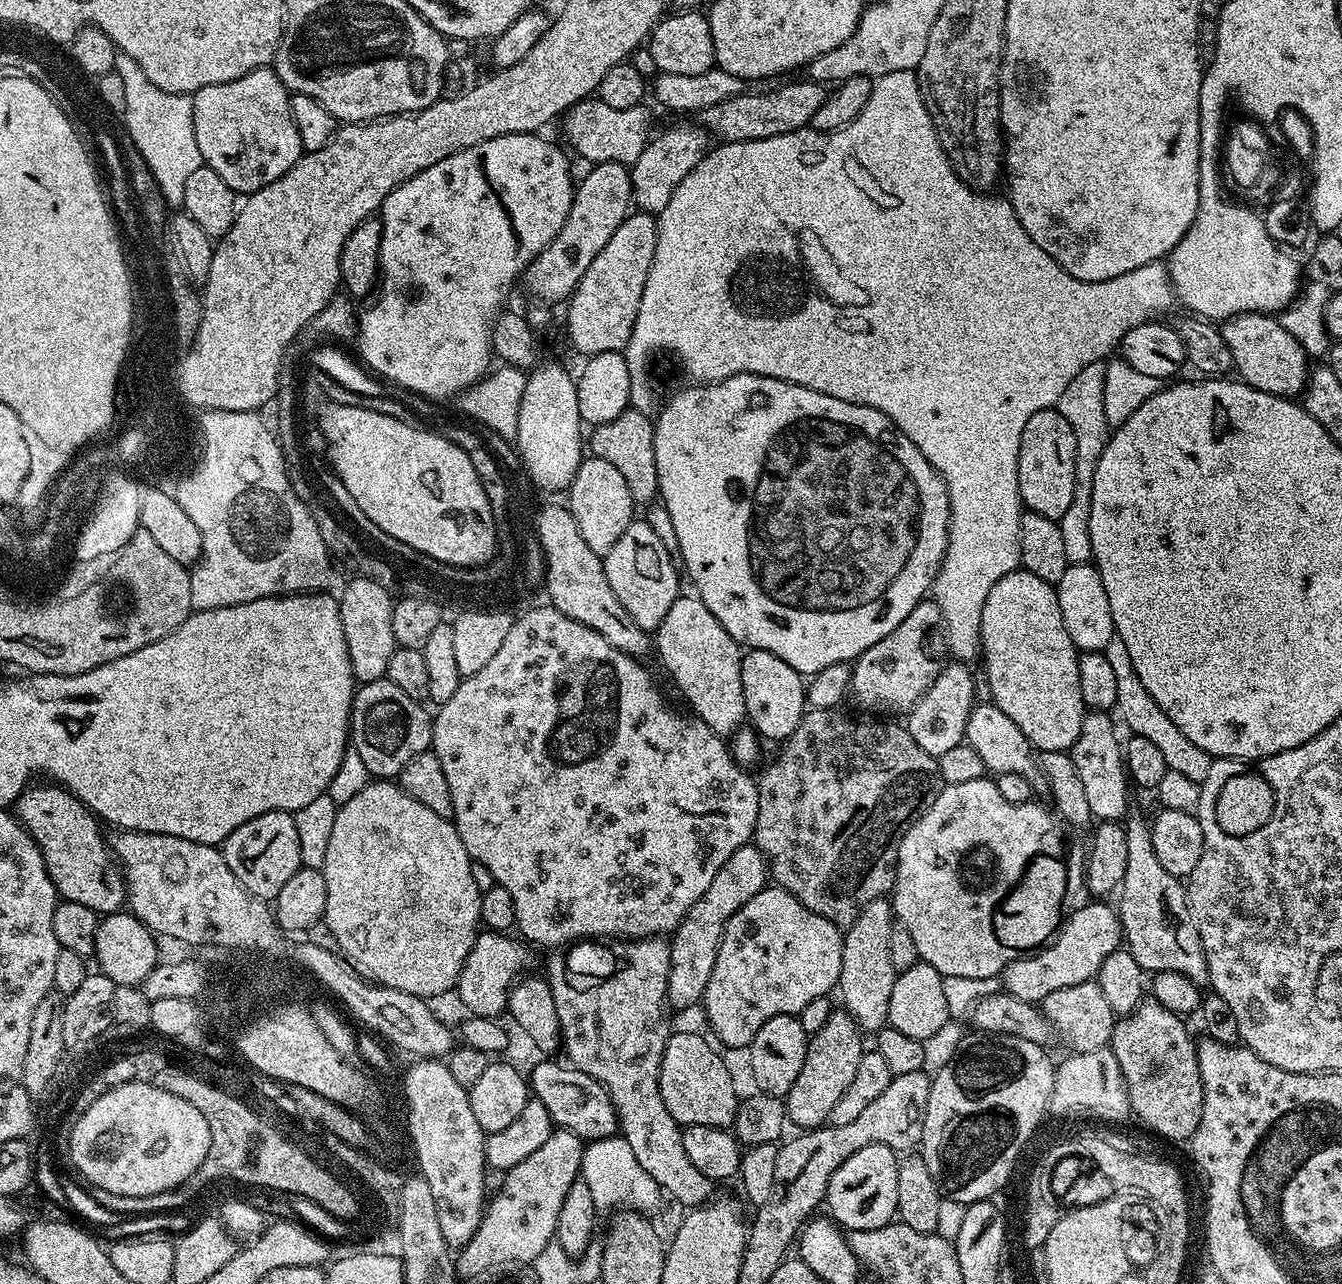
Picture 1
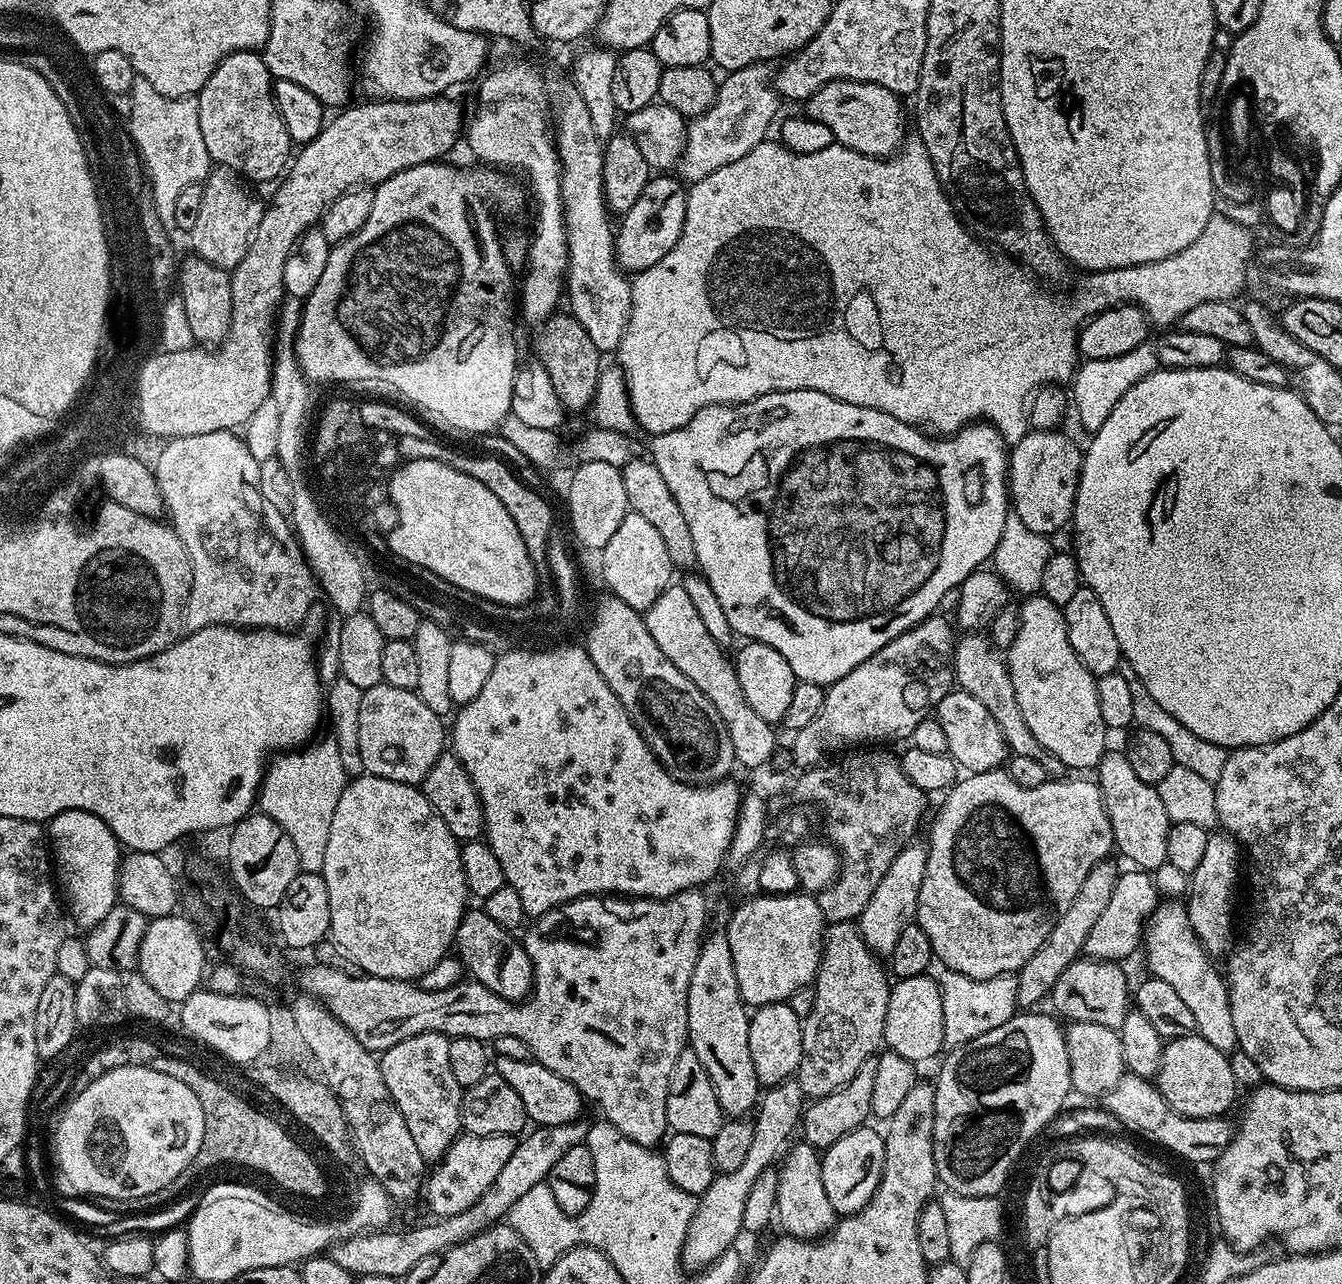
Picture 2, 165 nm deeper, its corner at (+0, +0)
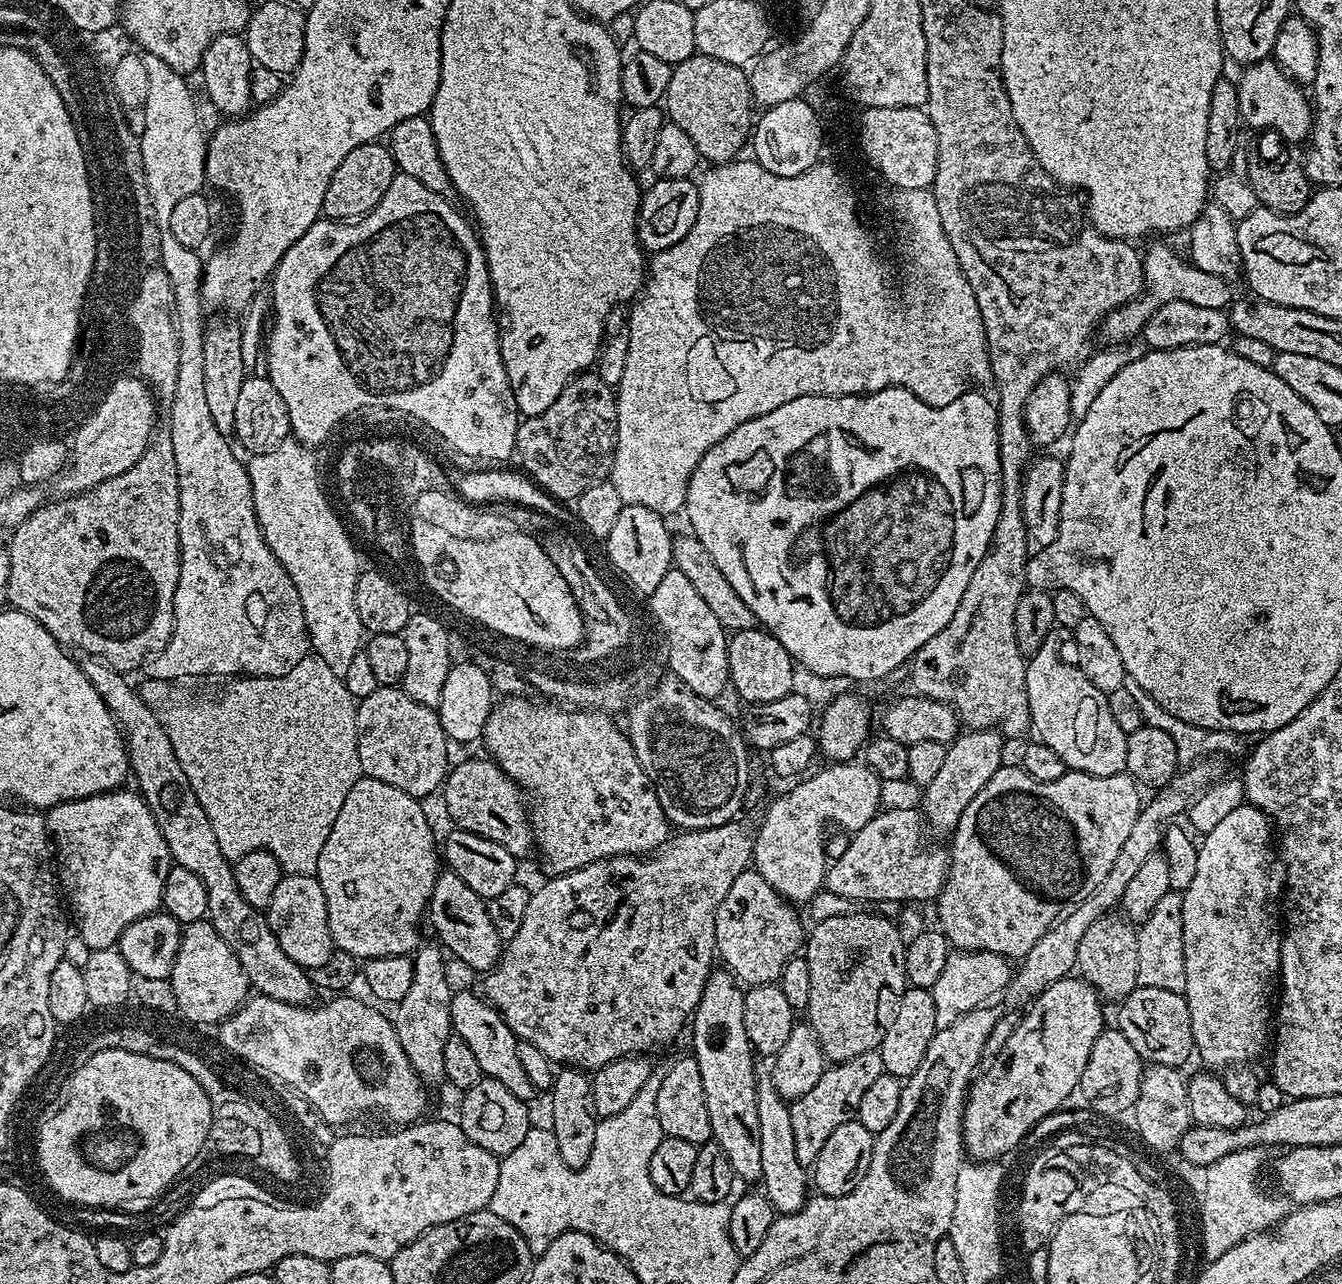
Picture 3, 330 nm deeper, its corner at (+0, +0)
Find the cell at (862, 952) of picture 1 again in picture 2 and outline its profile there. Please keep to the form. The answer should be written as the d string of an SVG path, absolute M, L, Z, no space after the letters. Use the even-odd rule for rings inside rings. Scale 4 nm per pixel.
M909 842L890 862L890 870L882 874L882 882L870 894L870 902L866 902L866 910L862 910L858 927L866 946L881 958L891 957L894 946L907 924L913 923L916 918L918 894L922 886L922 878L926 872L927 847L923 843Z

